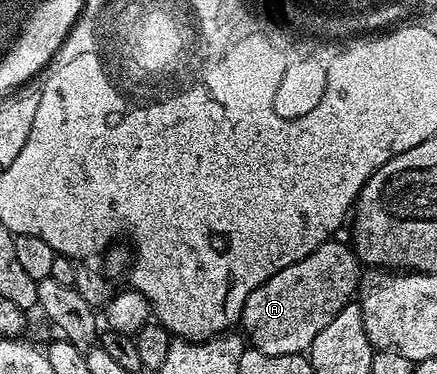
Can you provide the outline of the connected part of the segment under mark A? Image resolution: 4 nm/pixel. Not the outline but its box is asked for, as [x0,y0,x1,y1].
[240,239,362,356]

